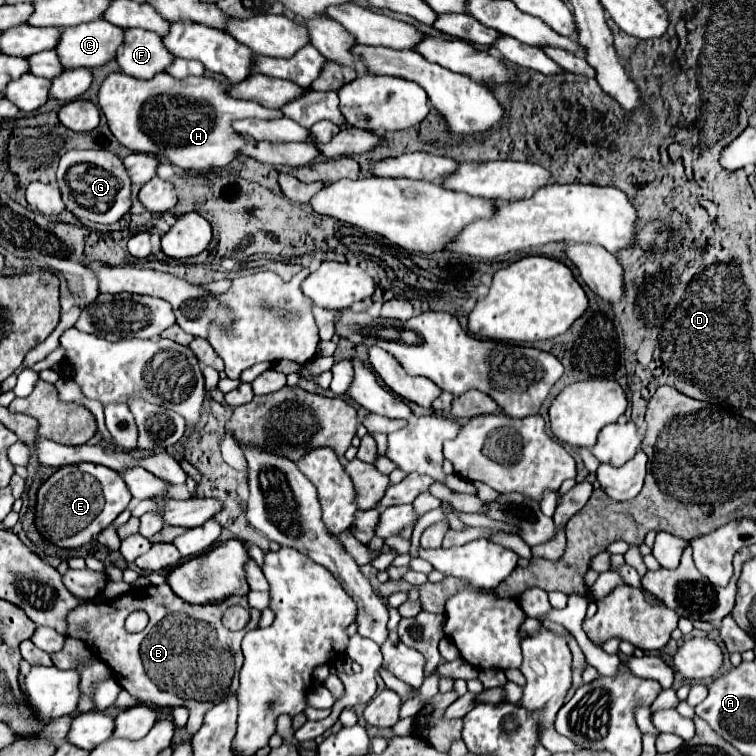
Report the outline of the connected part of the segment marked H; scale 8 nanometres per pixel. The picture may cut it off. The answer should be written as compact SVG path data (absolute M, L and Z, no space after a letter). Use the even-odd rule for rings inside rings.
M111 73L99 87L99 107L121 145L135 153L155 155L185 171L225 167L235 159L243 141L239 141L239 135L231 129L231 121L245 117L281 117L279 109L267 109L255 101L229 97L225 85L215 79L175 79L167 73L157 73L149 81L127 77L125 73Z

